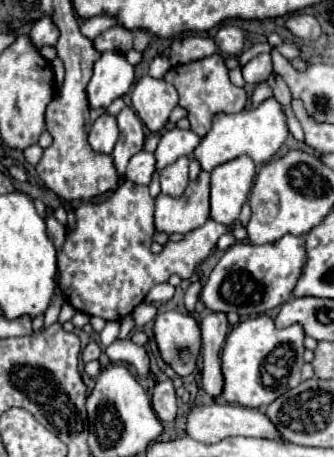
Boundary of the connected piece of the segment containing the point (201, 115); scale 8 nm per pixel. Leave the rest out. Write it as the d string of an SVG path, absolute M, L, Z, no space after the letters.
M219 53L193 61L189 65L171 67L169 73L165 75L165 81L175 85L179 93L179 105L189 111L191 131L195 131L199 137L207 135L207 129L211 129L215 113L239 113L247 105L247 93L229 81L227 67L223 65L223 57Z

